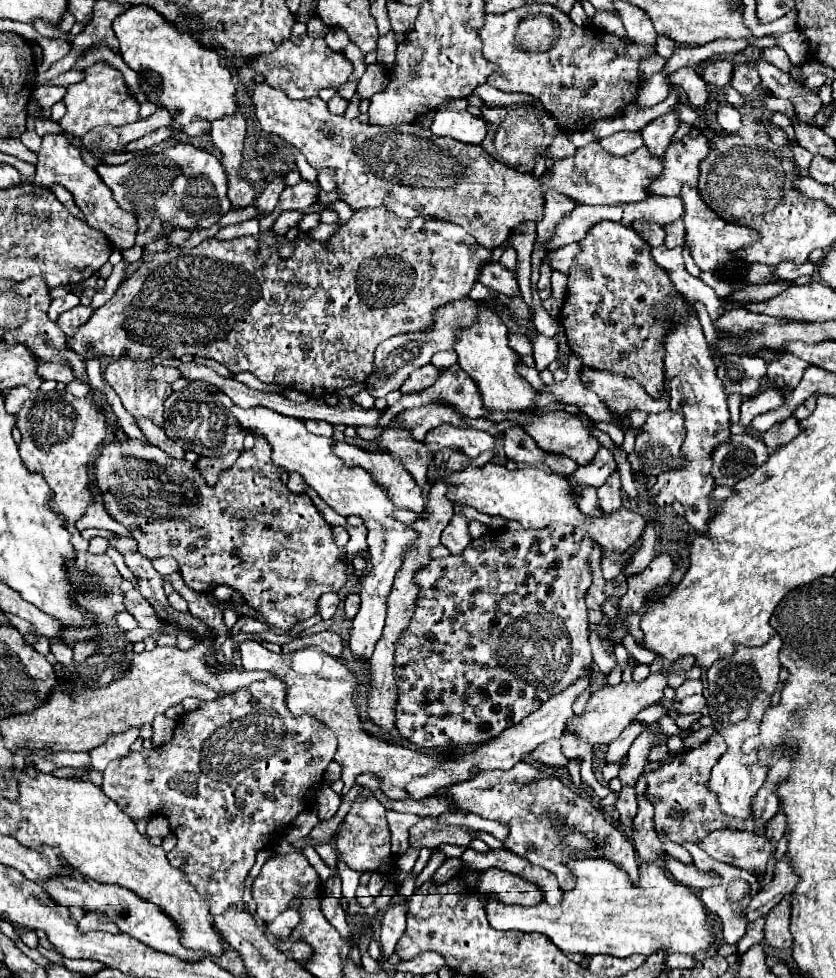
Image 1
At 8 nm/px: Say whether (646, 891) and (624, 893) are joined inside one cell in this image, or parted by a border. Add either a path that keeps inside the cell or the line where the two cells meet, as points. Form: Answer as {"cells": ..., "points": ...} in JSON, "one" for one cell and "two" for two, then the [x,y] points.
{"cells":"one","points":[[635,892]]}

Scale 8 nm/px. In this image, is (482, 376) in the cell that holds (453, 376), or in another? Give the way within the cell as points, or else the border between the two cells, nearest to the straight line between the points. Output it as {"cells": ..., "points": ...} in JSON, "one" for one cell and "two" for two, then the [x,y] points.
{"cells":"two","points":[[457,362],[465,371],[465,374],[468,374],[469,378],[472,378],[472,381],[477,385],[477,392],[481,395],[482,409],[491,416]]}

